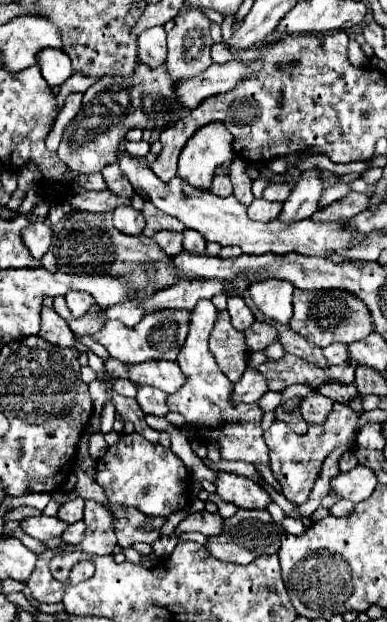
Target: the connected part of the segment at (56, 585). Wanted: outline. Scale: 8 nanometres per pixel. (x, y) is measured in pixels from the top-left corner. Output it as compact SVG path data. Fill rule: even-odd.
M51 550L51 554L47 554L47 552L39 554L35 572L31 574L31 578L27 582L33 598L37 598L39 603L59 603L63 598L63 582L55 580L49 572L49 560L51 558L53 558L53 550Z

